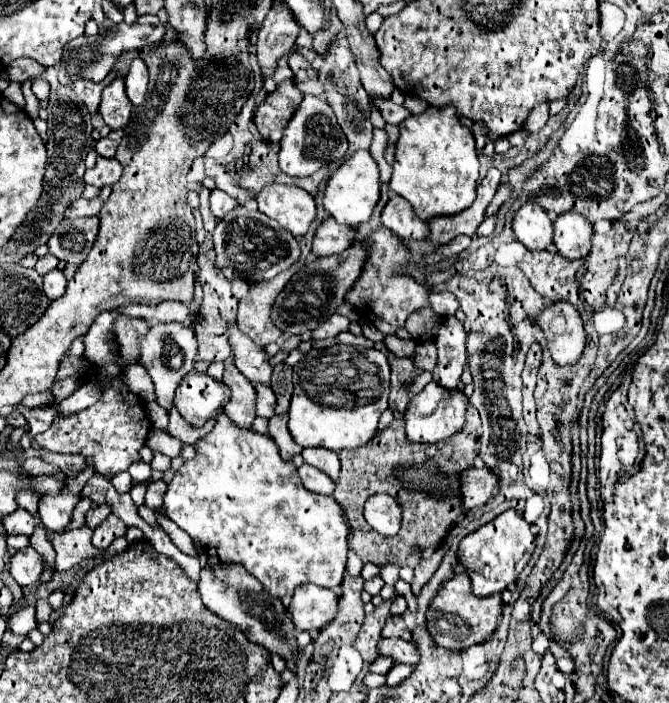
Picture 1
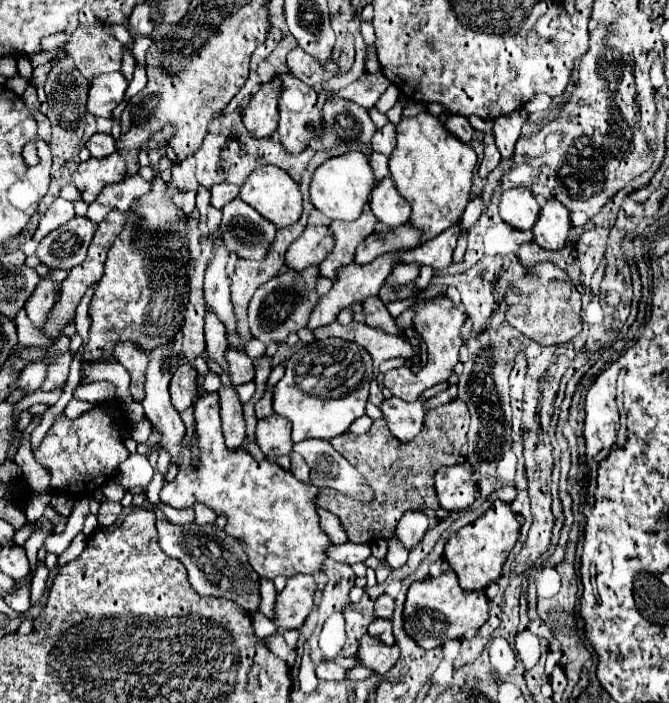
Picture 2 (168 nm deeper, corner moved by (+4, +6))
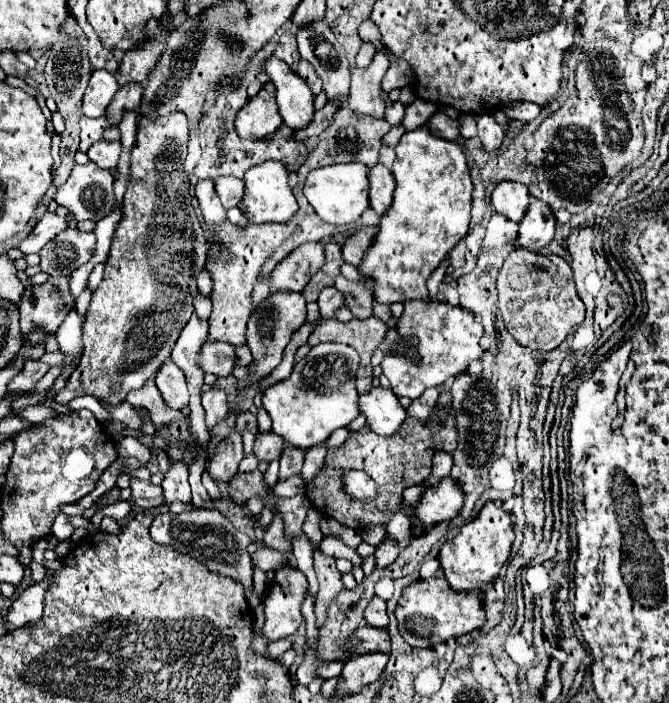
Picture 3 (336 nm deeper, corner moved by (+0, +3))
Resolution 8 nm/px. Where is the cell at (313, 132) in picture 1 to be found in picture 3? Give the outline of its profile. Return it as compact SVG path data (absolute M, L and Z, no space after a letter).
M271 57L265 61L265 73L271 77L277 89L277 105L283 117L283 123L291 131L307 127L313 119L315 95L309 91L307 83L289 69L287 63Z

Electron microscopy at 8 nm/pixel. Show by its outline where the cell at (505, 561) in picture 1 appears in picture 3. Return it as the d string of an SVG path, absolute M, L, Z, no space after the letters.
M489 501L475 521L463 525L459 535L441 547L437 559L441 563L441 569L445 571L445 579L455 591L477 591L483 589L483 585L493 583L493 579L499 575L503 563L511 555L513 541L515 533L509 513Z

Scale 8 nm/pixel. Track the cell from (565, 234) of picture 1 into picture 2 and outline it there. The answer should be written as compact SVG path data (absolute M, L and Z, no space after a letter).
M547 200L547 204L541 206L537 222L531 228L533 242L545 250L561 250L567 244L569 230L569 210L565 210L565 206L555 200Z

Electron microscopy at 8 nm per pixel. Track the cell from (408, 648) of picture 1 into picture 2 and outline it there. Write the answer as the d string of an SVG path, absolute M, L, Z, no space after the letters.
M369 634L361 640L359 652L357 652L359 664L365 668L371 668L375 674L385 674L397 662L397 656L399 656L397 646L381 644L381 640Z

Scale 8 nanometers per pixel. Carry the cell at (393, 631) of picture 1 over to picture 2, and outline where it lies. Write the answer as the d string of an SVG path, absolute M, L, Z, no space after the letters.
M381 618L373 620L373 622L369 624L367 632L369 632L371 636L379 638L379 640L381 640L383 644L387 644L387 646L393 646L393 644L395 644L395 638L393 638L393 632L391 632L391 622L389 622L389 620L381 620Z

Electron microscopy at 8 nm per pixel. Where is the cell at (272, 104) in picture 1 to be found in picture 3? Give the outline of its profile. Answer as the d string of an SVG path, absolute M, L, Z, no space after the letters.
M265 83L263 89L237 113L235 129L241 139L259 141L273 135L281 123L283 119L277 111L273 85Z

